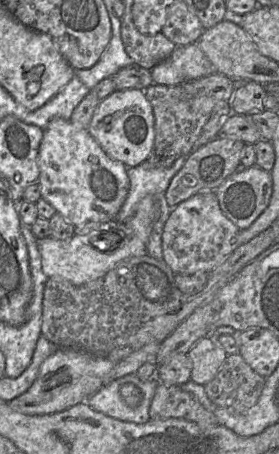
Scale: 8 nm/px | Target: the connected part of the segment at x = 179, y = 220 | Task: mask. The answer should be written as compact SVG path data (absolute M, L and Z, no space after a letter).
M215 190L199 192L171 209L162 233L163 260L174 274L210 273L239 246L236 240L239 231L240 229L222 212Z

